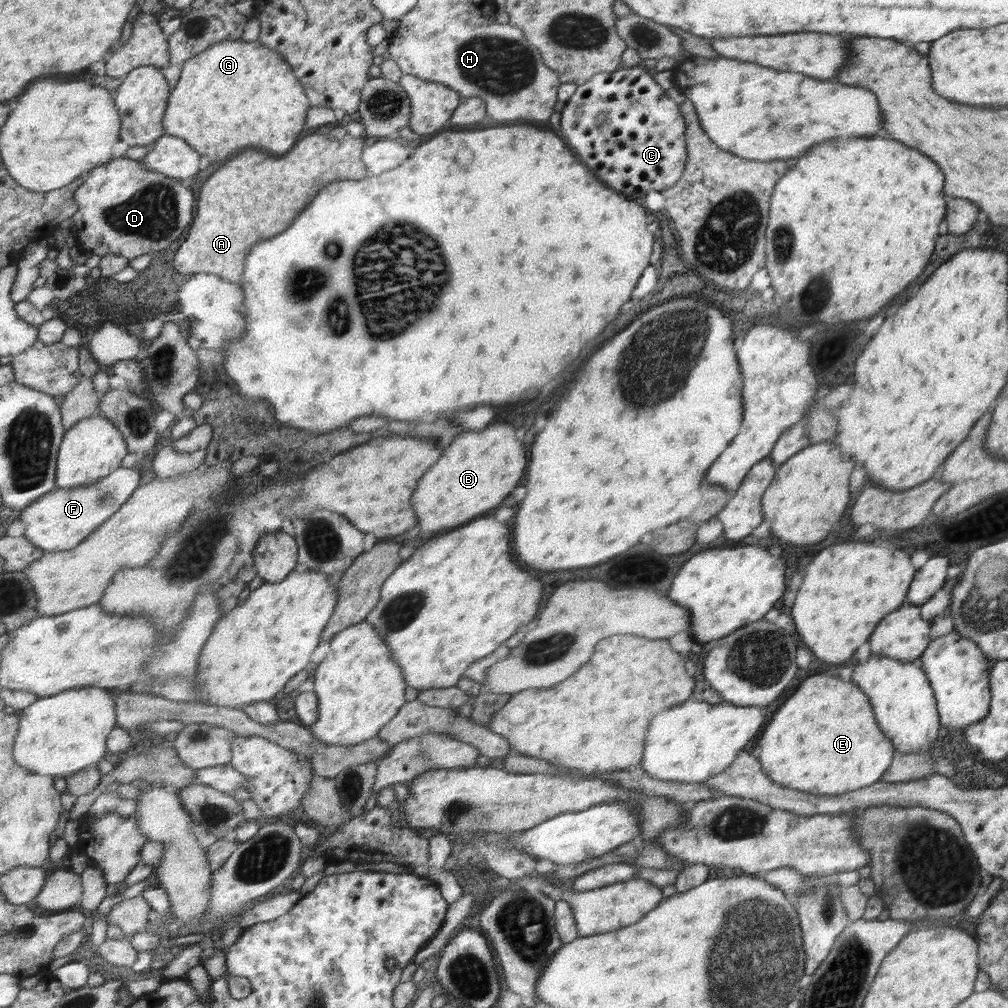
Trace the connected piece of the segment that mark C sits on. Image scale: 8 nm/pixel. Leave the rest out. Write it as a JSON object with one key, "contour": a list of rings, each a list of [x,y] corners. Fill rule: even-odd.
{"contour":[[[644,67],[620,68],[611,73],[598,73],[589,78],[565,102],[561,111],[560,132],[574,147],[578,158],[603,183],[629,199],[645,197],[652,190],[672,188],[683,173],[687,161],[686,121],[674,100],[664,94]]]}

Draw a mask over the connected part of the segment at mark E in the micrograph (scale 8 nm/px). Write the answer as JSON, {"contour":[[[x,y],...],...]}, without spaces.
{"contour":[[[816,674],[816,676],[812,676],[812,678],[808,678],[808,680],[804,680],[800,684],[800,688],[796,690],[796,694],[792,698],[788,698],[784,702],[784,706],[780,706],[780,710],[774,714],[774,718],[766,726],[765,732],[762,733],[762,738],[759,738],[758,744],[761,751],[757,759],[760,761],[762,770],[771,781],[774,780],[774,782],[782,784],[786,788],[794,788],[794,790],[802,790],[802,792],[810,792],[810,794],[818,795],[852,793],[853,790],[864,789],[865,786],[873,785],[875,782],[881,780],[881,777],[884,776],[892,764],[893,757],[896,755],[893,742],[883,733],[877,722],[876,714],[871,707],[869,698],[861,691],[861,687],[852,680],[842,682],[842,679],[838,680],[838,678],[830,678],[830,676],[826,678],[824,674]]]}

